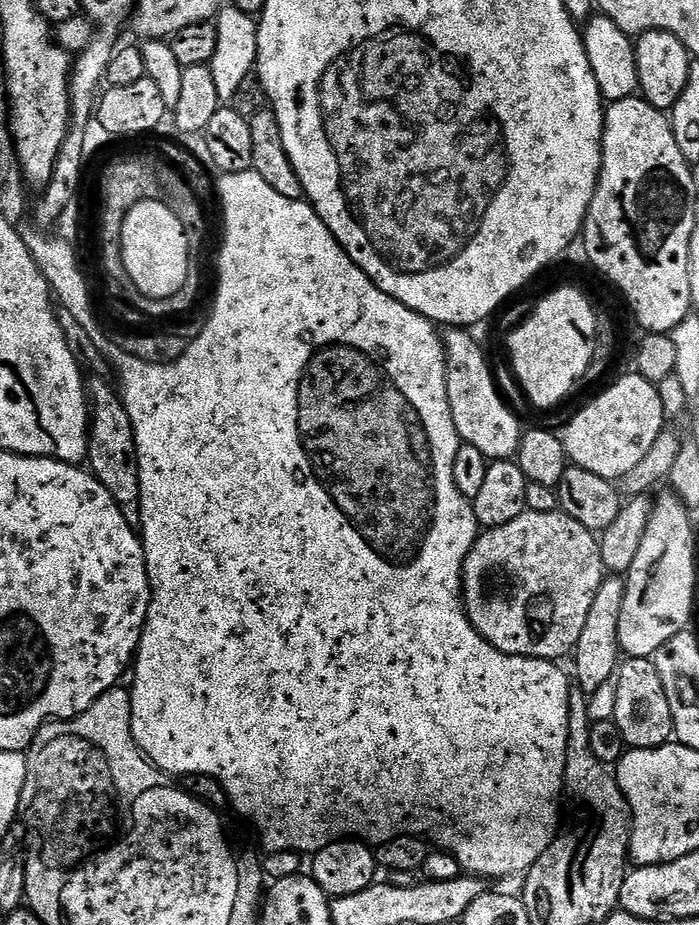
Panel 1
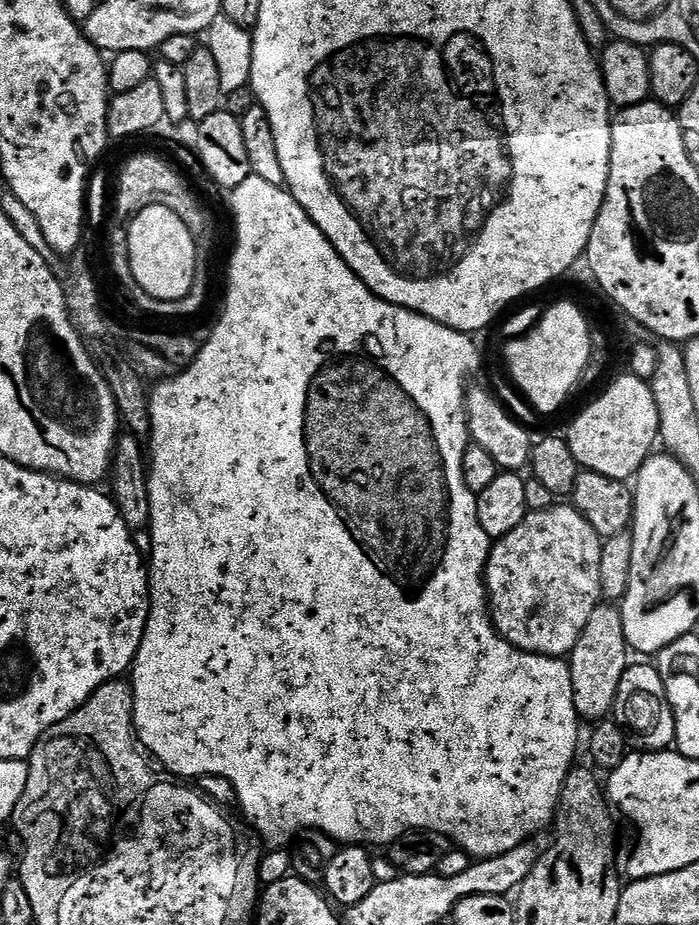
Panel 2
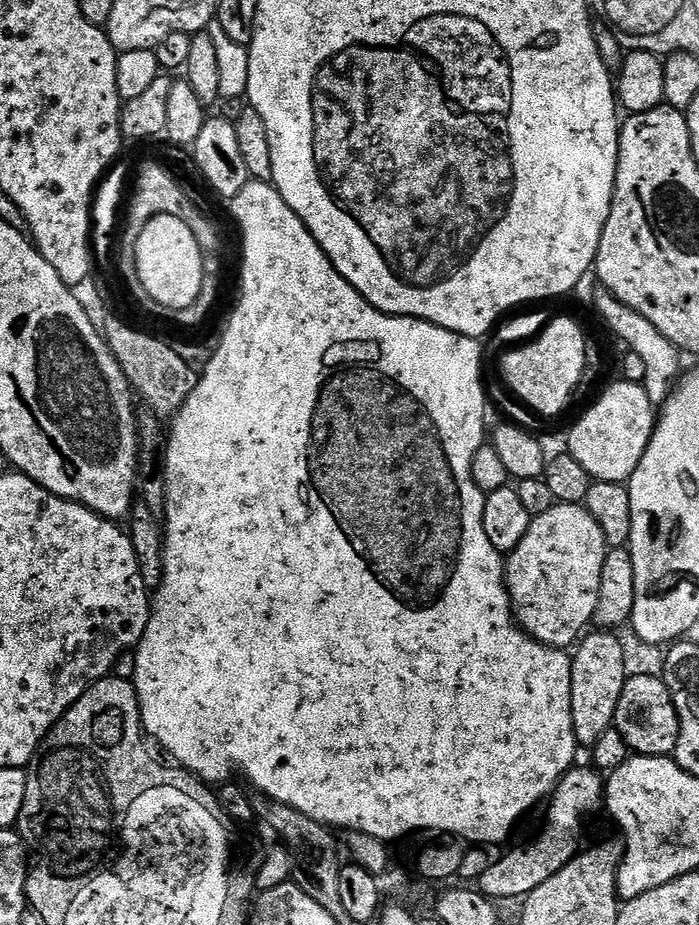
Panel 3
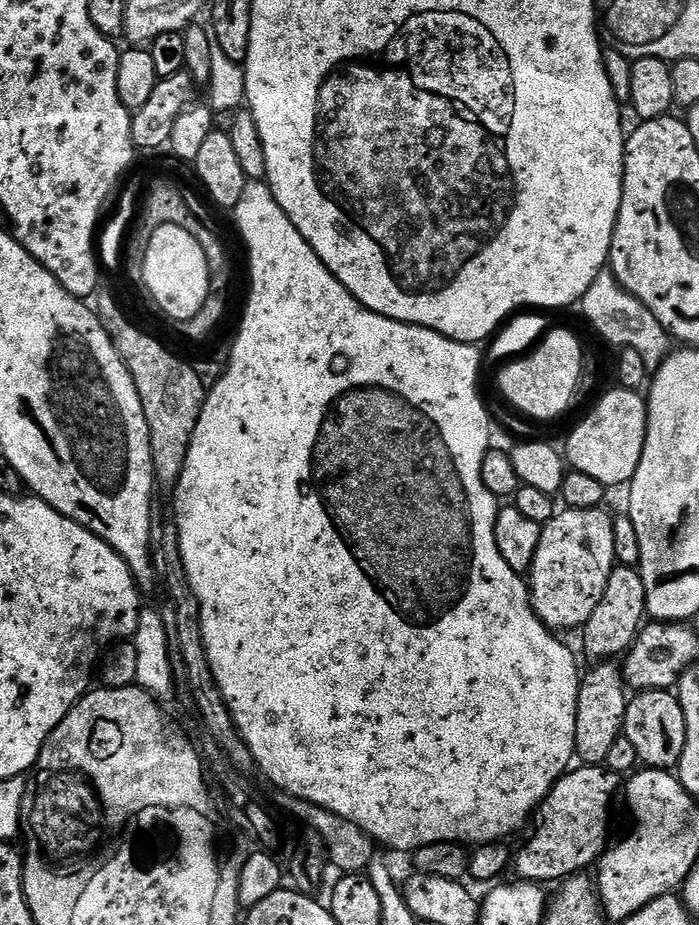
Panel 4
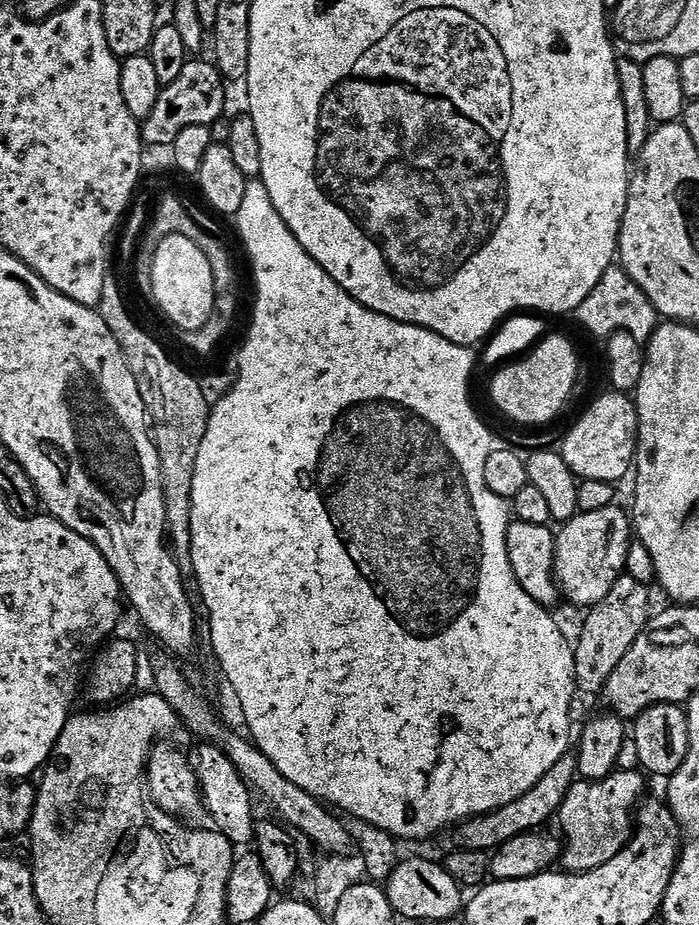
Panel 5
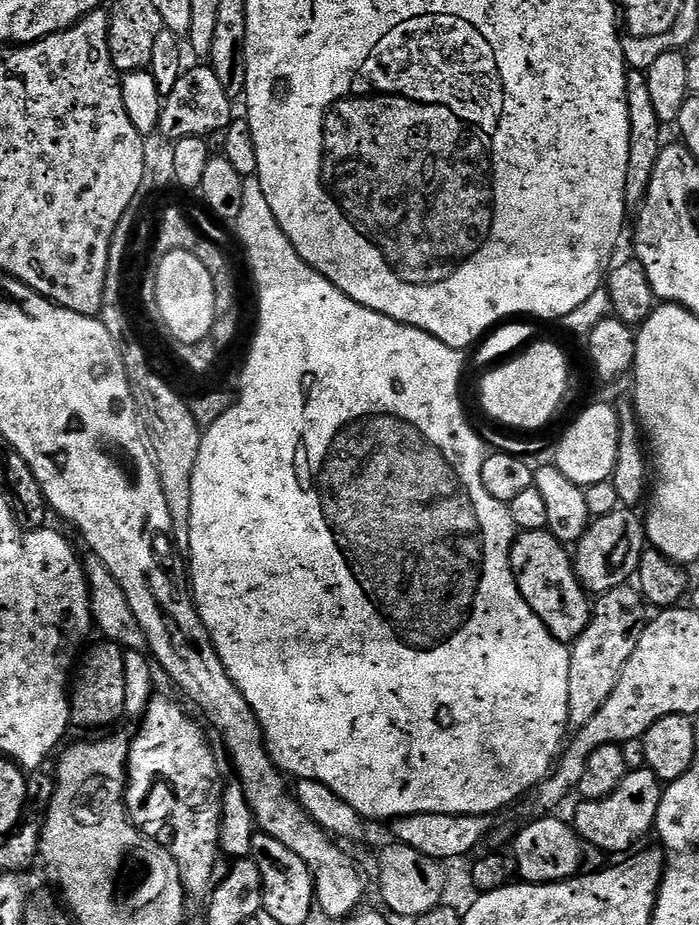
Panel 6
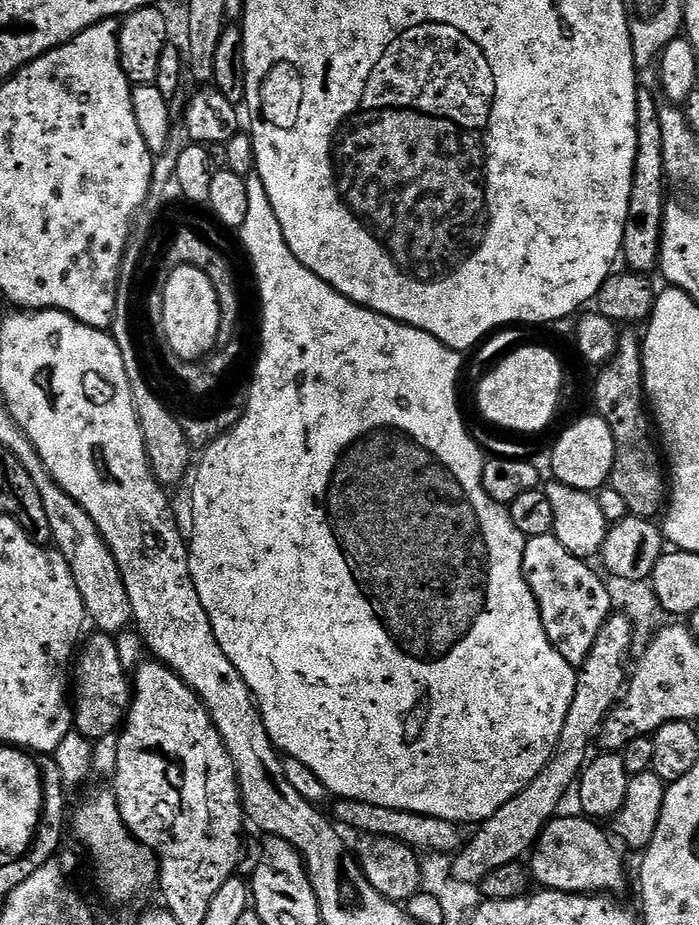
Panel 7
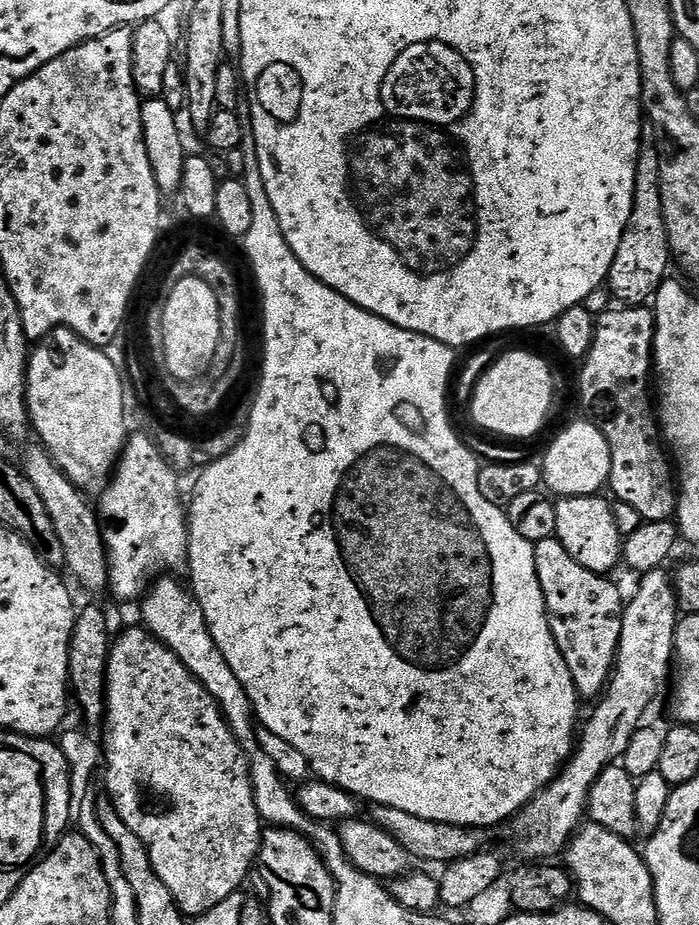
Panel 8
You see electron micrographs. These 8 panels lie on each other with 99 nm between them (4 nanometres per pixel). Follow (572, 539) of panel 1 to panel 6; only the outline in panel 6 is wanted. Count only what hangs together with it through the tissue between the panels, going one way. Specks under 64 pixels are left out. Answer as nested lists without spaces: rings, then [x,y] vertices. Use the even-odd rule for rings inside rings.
[[[621,506],[614,514],[595,517],[589,523],[583,538],[575,545],[576,573],[580,575],[580,581],[589,593],[603,594],[619,584],[629,583],[635,577],[646,550],[646,524],[632,512],[635,511]]]

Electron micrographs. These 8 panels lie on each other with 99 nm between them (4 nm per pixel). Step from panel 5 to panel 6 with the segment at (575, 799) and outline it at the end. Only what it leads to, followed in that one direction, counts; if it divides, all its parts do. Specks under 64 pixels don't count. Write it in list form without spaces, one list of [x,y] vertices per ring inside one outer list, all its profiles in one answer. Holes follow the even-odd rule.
[[[646,766],[631,769],[620,779],[616,789],[606,798],[601,800],[581,799],[576,813],[570,816],[570,823],[585,845],[592,847],[593,844],[600,852],[631,853],[637,847],[635,844],[647,832],[651,833],[655,829],[658,806],[664,797],[664,789],[665,785]]]

